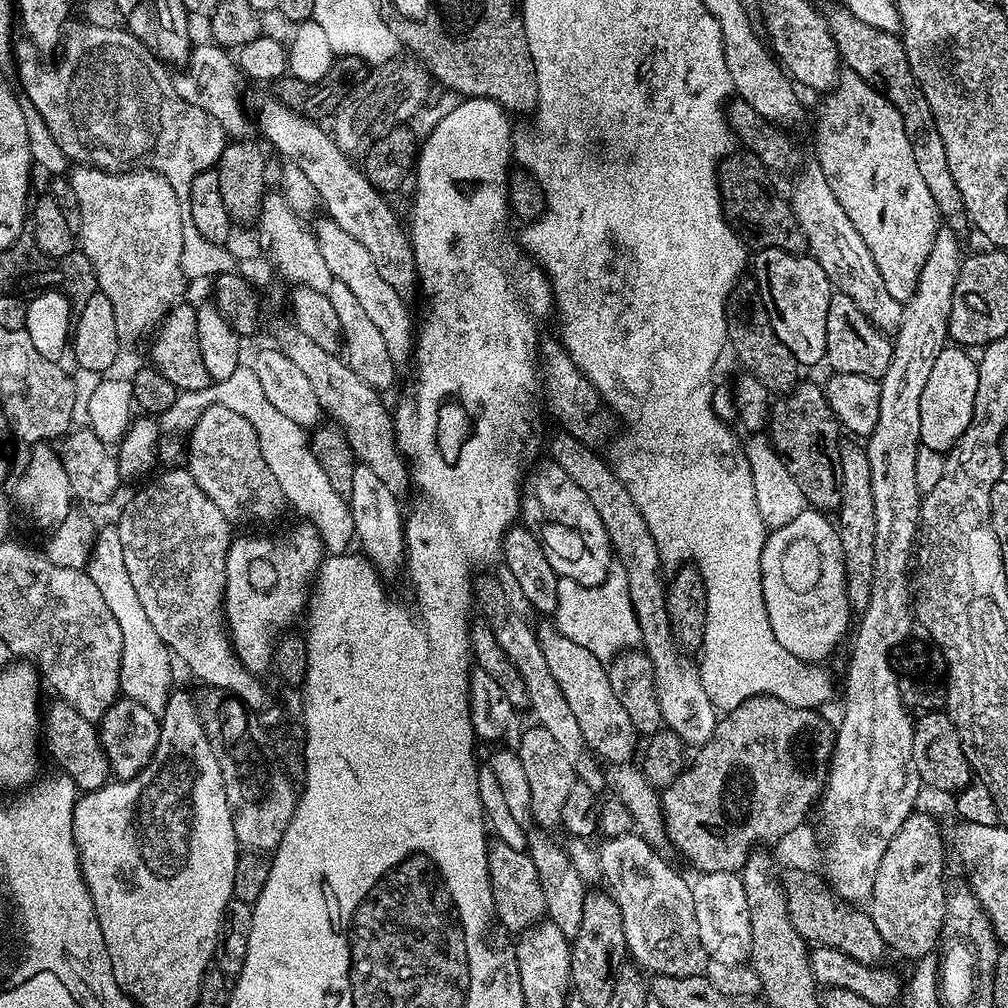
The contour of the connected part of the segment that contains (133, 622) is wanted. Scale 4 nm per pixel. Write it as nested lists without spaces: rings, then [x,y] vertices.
[[[115,526],[101,527],[94,537],[92,557],[86,569],[88,576],[98,586],[106,606],[110,606],[110,614],[118,621],[122,630],[122,662],[120,663],[120,691],[127,699],[138,702],[138,706],[146,706],[150,714],[161,717],[168,705],[168,698],[174,691],[172,685],[172,664],[174,657],[168,651],[166,642],[158,638],[150,617],[142,602],[138,602],[138,594],[130,583],[130,574],[126,574],[126,562],[122,562],[122,541],[118,538]]]

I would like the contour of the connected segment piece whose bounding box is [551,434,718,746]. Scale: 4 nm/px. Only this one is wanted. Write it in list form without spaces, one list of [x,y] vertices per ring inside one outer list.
[[[561,434],[552,444],[551,459],[590,498],[602,526],[606,526],[608,539],[612,543],[619,567],[628,579],[628,593],[634,614],[638,618],[642,651],[650,658],[654,668],[656,697],[662,710],[663,727],[669,732],[678,734],[685,745],[703,746],[710,742],[716,729],[718,713],[706,694],[706,686],[700,681],[700,670],[697,661],[691,655],[682,654],[675,645],[671,634],[671,624],[667,614],[666,580],[660,577],[662,565],[656,539],[649,534],[646,520],[638,510],[637,503],[626,486],[623,486],[612,470],[611,463],[599,456],[595,447],[582,443],[569,434]]]

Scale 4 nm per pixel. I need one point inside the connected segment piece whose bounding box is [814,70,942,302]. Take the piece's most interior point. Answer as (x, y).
(861, 144)

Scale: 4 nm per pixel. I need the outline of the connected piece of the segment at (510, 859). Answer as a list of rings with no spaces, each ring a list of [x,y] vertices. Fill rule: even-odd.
[[[493,839],[488,846],[488,873],[496,918],[508,933],[524,934],[545,919],[546,894],[542,894],[542,882],[538,882],[538,866],[527,851],[513,850],[506,842]]]

